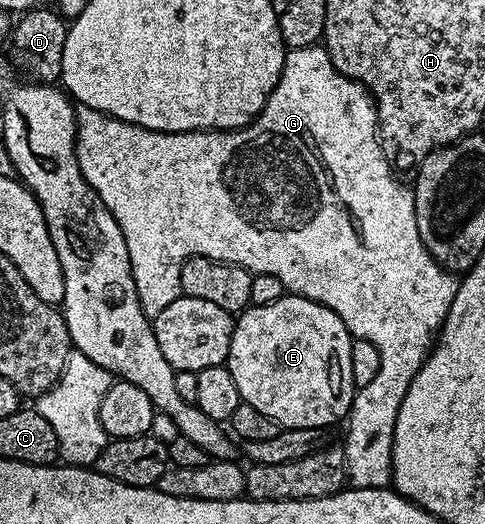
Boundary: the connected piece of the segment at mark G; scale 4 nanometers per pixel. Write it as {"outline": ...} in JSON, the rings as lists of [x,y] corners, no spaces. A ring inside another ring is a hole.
{"outline":[[[323,45],[314,47],[294,47],[291,48],[284,56],[284,64],[282,65],[282,73],[278,85],[274,85],[274,89],[270,93],[270,97],[266,101],[266,105],[260,111],[259,117],[248,124],[247,127],[238,127],[234,131],[183,131],[182,133],[166,133],[165,131],[151,131],[150,129],[142,129],[133,123],[127,123],[121,119],[110,117],[101,111],[95,111],[89,107],[80,107],[76,112],[76,156],[78,157],[78,165],[82,169],[82,177],[86,177],[86,181],[91,185],[98,197],[102,197],[102,201],[106,205],[106,209],[110,209],[110,213],[114,217],[114,221],[118,221],[118,229],[122,229],[122,237],[126,237],[126,249],[130,253],[130,265],[132,266],[132,276],[134,277],[134,285],[138,289],[138,297],[142,309],[150,317],[155,317],[158,313],[162,313],[162,309],[166,309],[166,305],[170,305],[170,301],[174,301],[178,297],[178,288],[180,286],[180,270],[187,259],[192,259],[195,255],[201,255],[207,259],[217,259],[223,263],[233,263],[239,267],[245,267],[247,271],[251,271],[253,275],[261,275],[262,273],[270,273],[274,277],[278,277],[278,281],[282,281],[285,292],[301,295],[307,299],[313,299],[316,303],[321,303],[326,309],[330,309],[336,316],[344,322],[348,334],[353,339],[365,339],[370,341],[370,345],[374,345],[374,349],[378,349],[378,353],[382,357],[382,366],[378,368],[378,374],[374,376],[374,381],[370,381],[370,385],[359,388],[352,396],[352,407],[346,416],[346,424],[348,423],[348,432],[344,435],[342,446],[344,448],[344,456],[346,457],[346,469],[348,470],[347,482],[352,487],[361,487],[362,489],[378,489],[379,487],[388,487],[392,481],[392,446],[394,445],[394,421],[398,417],[398,409],[402,405],[402,397],[406,397],[406,389],[410,385],[410,381],[416,378],[418,369],[422,369],[422,365],[428,360],[428,352],[434,346],[434,340],[437,338],[438,332],[444,326],[444,319],[450,313],[450,305],[454,305],[454,297],[460,288],[457,276],[448,268],[443,267],[438,260],[432,258],[432,254],[426,249],[426,245],[422,245],[422,237],[418,233],[418,221],[416,220],[416,210],[414,209],[414,197],[412,196],[412,187],[404,184],[402,180],[395,179],[393,168],[388,162],[388,158],[384,155],[384,144],[380,141],[378,134],[378,120],[376,117],[376,105],[372,101],[368,90],[364,88],[356,79],[346,77],[342,73],[338,73],[338,69],[334,69],[334,61],[330,61],[328,50]]]}

